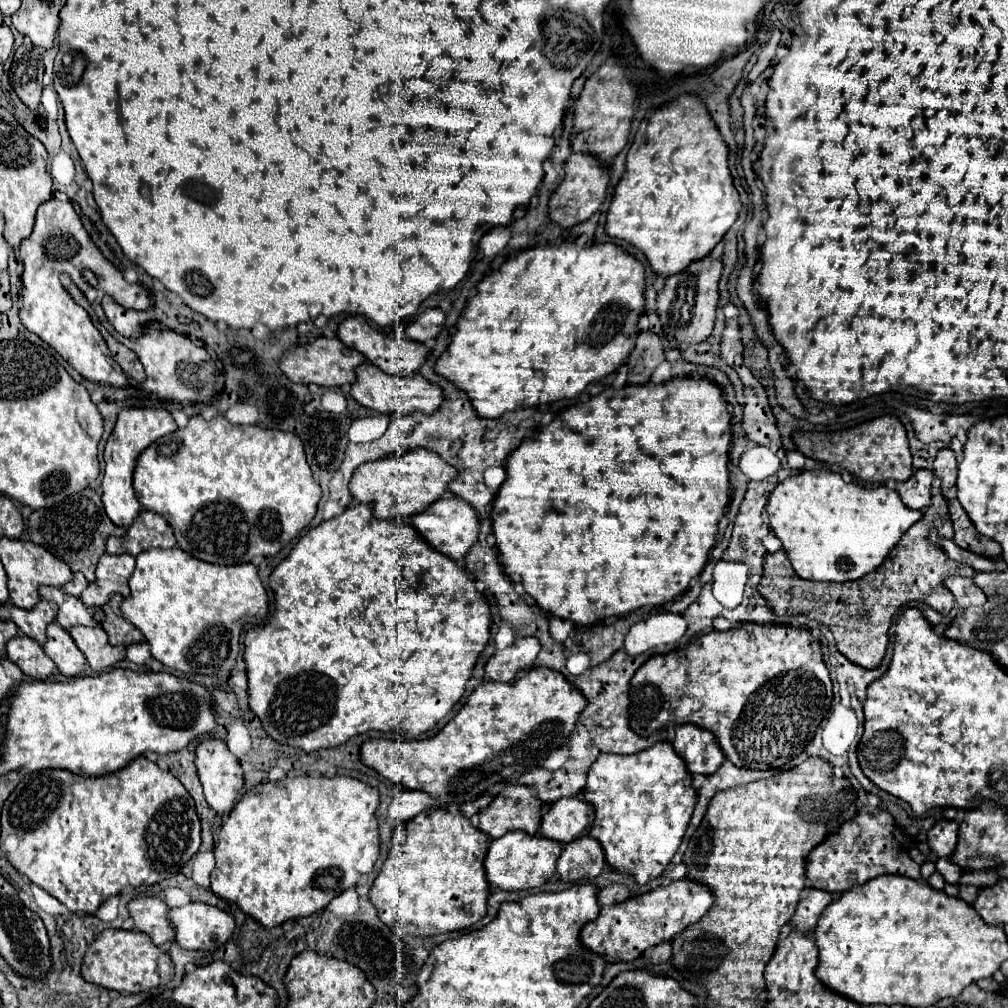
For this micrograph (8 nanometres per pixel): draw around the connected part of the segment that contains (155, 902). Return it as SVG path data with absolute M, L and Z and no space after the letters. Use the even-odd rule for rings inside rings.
M135 898L127 904L129 916L135 922L135 930L149 934L153 944L167 948L173 944L173 926L167 920L167 904L159 898Z

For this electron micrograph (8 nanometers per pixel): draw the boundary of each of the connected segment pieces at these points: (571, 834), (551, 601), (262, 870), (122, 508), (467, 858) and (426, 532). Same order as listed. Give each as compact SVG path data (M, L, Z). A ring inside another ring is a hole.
M577 796L557 800L543 814L539 836L561 844L573 842L587 834L587 828L591 828L591 816L593 816L591 804L585 804Z
M675 378L665 384L641 384L641 386L623 386L621 390L605 388L601 394L593 396L587 404L573 406L559 414L549 426L541 428L535 438L525 438L515 452L507 456L505 472L507 478L499 486L495 500L493 500L493 534L495 534L495 548L499 550L501 564L505 574L511 578L513 584L521 584L525 592L537 602L537 606L561 620L571 620L579 626L591 626L609 616L625 616L635 612L641 606L659 606L679 598L691 578L699 576L707 554L715 544L717 522L723 516L723 510L729 502L729 470L727 470L727 450L731 444L731 416L727 412L727 402L721 390L703 380L691 378Z
M301 776L289 782L263 782L255 786L243 794L217 832L217 844L213 848L217 866L211 872L211 890L237 904L263 928L321 912L333 896L355 886L363 874L373 870L379 856L377 806L377 790L349 776Z
M123 408L117 416L115 428L109 434L109 440L105 444L105 472L103 472L103 508L107 512L107 516L111 518L113 524L127 528L141 512L141 504L137 502L135 490L133 490L133 468L137 462L137 456L149 446L153 444L157 438L171 434L177 430L177 424L173 420L173 416L165 410L165 408Z
M447 810L421 812L413 820L405 822L403 830L405 840L395 844L395 848L383 862L381 872L369 890L369 900L375 904L379 920L391 926L395 934L411 934L411 936L435 936L443 932L465 930L475 922L479 922L487 912L489 882L485 876L483 860L491 838L483 834L479 828L471 826L469 818L463 816L461 812L451 814Z
M439 498L435 500L435 504L431 504L429 508L425 508L423 512L411 516L411 526L419 532L419 536L437 552L453 558L453 560L461 560L465 558L467 550L475 544L477 534L479 534L479 520L477 520L477 512L461 498Z

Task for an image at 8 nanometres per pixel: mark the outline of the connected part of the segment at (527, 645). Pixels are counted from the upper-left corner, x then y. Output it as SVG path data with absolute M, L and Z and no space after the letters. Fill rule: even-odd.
M517 638L511 646L497 650L485 664L485 674L493 682L513 680L519 670L531 668L539 654L539 640L535 638Z

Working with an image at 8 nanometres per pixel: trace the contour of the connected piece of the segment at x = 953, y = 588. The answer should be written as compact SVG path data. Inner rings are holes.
M949 576L943 584L945 584L945 588L955 596L955 602L957 602L961 608L979 606L979 604L985 604L985 602L987 602L987 598L983 596L981 588L975 586L973 578Z

